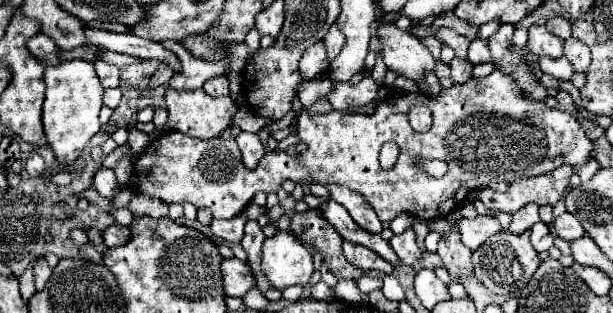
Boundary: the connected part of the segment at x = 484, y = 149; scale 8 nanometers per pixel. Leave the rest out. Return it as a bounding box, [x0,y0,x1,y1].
[123,69,593,223]

